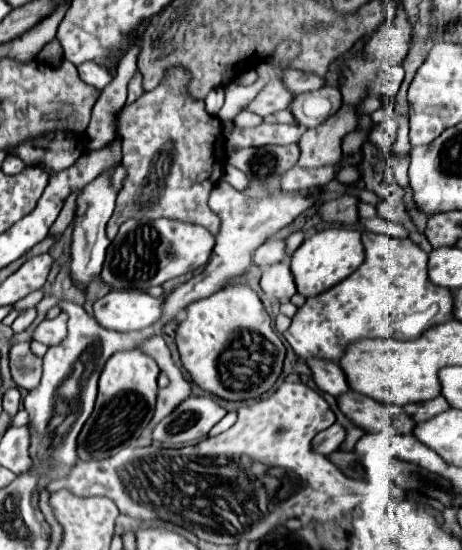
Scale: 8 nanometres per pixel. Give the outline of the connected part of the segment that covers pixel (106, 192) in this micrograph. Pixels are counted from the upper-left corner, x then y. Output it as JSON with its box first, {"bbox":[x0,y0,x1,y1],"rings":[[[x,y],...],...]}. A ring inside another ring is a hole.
{"bbox":[70,165,116,287],"rings":[[[116,165],[106,169],[106,173],[100,173],[94,181],[90,181],[90,185],[86,185],[82,189],[82,193],[76,199],[76,217],[74,217],[74,225],[72,225],[72,245],[70,245],[70,277],[78,283],[82,283],[84,287],[90,285],[90,281],[94,281],[100,275],[102,263],[104,263],[104,255],[106,249],[110,245],[110,239],[106,237],[106,223],[114,211],[114,201],[116,201],[116,193],[114,187],[110,187],[110,173],[114,173]]]}

